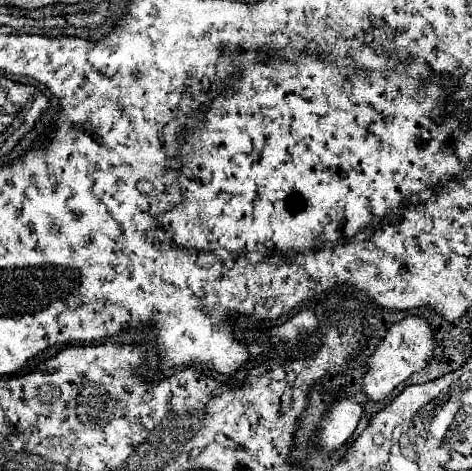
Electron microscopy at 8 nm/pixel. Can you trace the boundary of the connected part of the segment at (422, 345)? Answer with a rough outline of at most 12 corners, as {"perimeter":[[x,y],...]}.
{"perimeter":[[423,315],[389,327],[361,383],[383,401],[423,371],[437,345]]}

